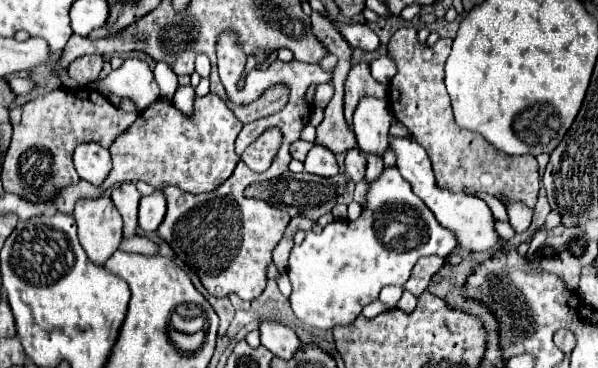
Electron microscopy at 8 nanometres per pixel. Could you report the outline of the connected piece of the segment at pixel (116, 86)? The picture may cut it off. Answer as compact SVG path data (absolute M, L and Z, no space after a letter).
M126 59L120 69L114 69L106 79L98 79L96 83L92 83L92 87L130 99L138 113L146 111L160 99L154 73L140 59Z

